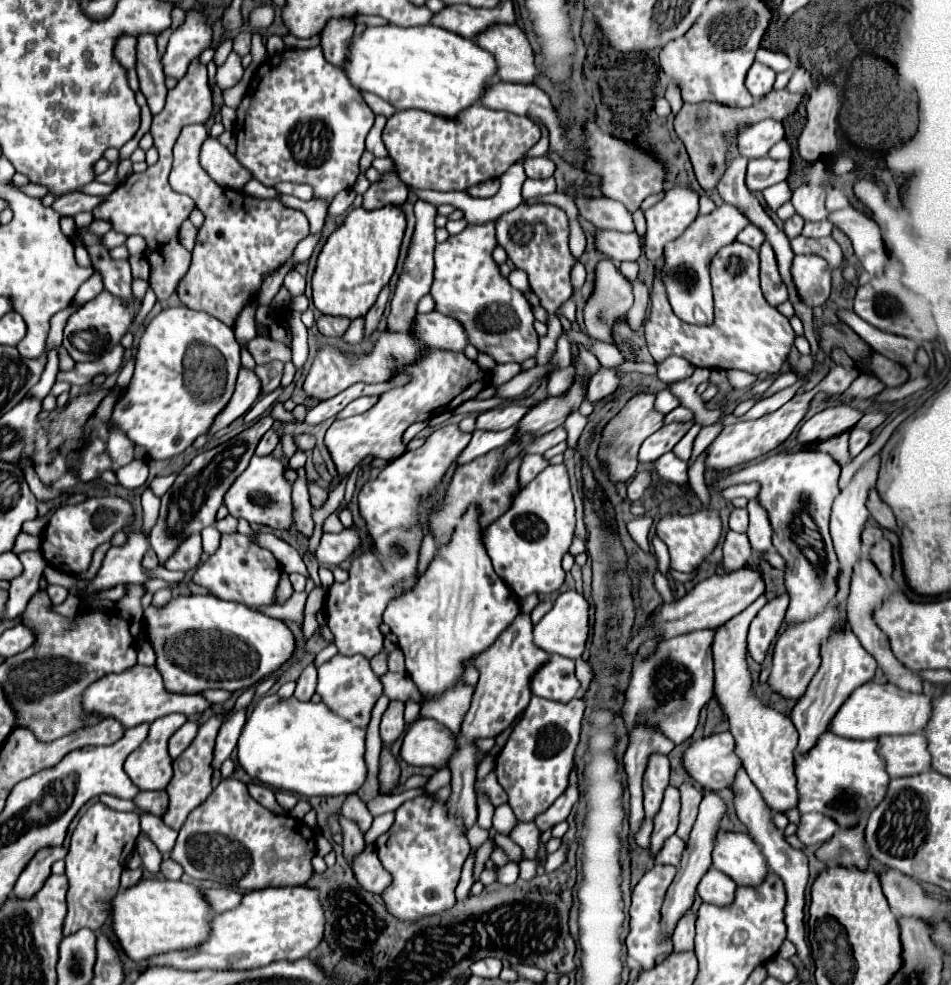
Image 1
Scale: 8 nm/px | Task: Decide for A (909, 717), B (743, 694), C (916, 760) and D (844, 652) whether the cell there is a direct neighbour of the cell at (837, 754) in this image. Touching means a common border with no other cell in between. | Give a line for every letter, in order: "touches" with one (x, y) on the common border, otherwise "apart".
A: touches (849, 737)
B: touches (796, 782)
C: touches (882, 759)
D: touches (813, 745)

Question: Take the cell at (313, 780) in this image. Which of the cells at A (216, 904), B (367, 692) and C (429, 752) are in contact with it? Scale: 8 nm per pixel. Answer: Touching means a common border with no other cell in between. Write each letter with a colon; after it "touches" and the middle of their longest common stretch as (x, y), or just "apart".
A: apart
B: touches (341, 716)
C: apart

